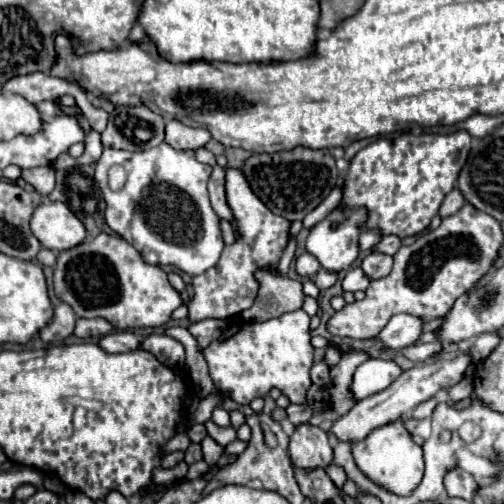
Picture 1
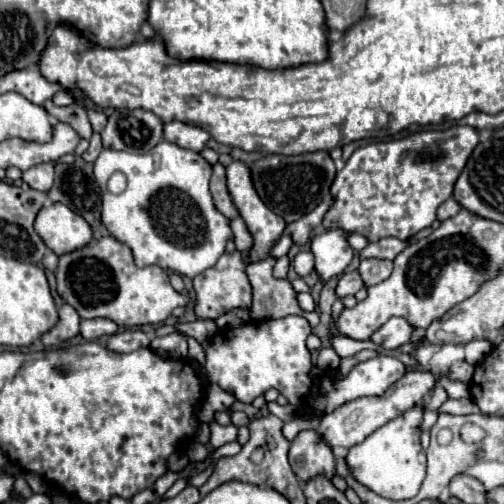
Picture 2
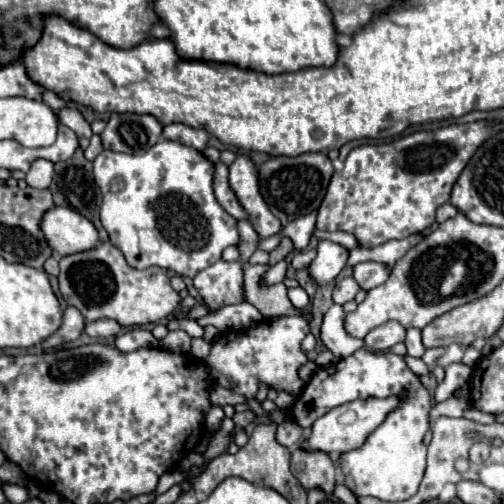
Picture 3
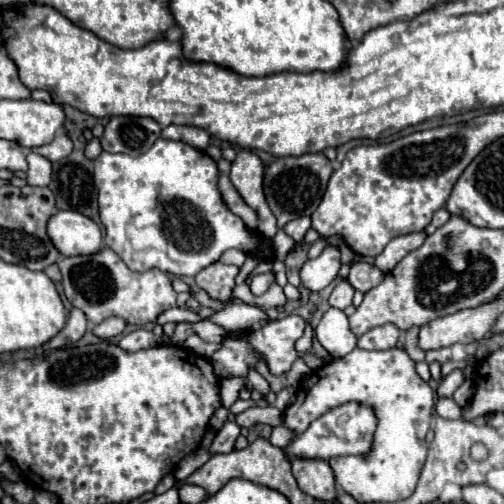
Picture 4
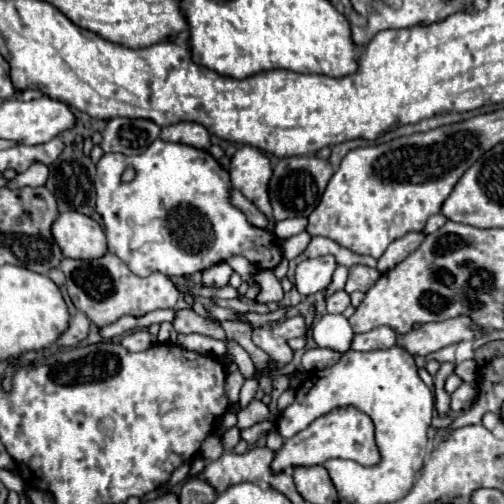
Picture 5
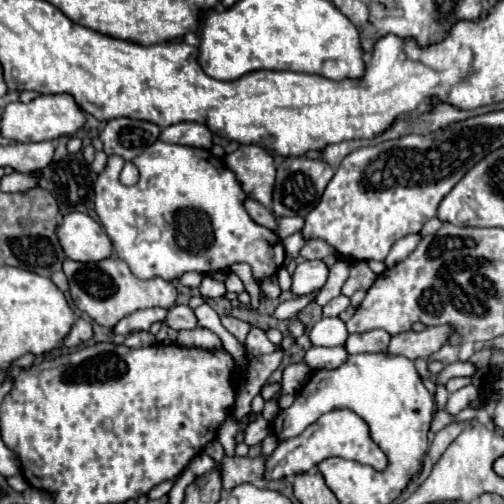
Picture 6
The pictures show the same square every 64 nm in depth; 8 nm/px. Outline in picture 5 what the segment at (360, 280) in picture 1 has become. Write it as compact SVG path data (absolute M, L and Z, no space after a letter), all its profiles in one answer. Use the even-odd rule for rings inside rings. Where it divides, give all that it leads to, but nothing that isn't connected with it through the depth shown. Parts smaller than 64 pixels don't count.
M344 290L332 294L332 296L326 300L326 308L328 308L330 314L340 314L340 312L344 312L348 306L350 306L350 296L348 296Z

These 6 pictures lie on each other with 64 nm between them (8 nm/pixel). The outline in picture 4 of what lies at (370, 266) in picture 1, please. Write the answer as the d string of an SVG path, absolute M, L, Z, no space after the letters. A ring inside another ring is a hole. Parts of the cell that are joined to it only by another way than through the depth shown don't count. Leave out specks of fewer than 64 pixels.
M364 262L352 264L350 274L348 274L348 282L352 284L352 288L360 290L360 292L368 292L370 288L378 286L382 282L382 278L384 278L384 272L380 272L376 266L370 266Z

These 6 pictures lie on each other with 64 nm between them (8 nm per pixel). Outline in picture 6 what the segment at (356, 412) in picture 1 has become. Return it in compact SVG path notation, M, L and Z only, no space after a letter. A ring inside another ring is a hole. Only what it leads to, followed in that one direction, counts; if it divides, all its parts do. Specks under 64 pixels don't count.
M336 410L336 412L324 414L316 424L308 426L300 436L280 442L278 448L266 458L264 478L270 482L270 480L296 476L296 474L306 474L306 472L312 472L320 460L330 456L358 460L362 464L376 468L378 472L382 472L388 466L388 458L372 442L366 422L360 416L356 416L352 410Z

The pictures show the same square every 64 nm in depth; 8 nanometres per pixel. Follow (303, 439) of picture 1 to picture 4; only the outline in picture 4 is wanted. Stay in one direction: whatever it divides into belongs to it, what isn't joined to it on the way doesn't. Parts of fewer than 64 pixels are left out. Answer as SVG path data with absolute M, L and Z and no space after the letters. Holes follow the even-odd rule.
M292 460L292 474L298 482L298 488L304 494L310 494L314 500L332 502L336 500L334 474L328 462L324 460Z

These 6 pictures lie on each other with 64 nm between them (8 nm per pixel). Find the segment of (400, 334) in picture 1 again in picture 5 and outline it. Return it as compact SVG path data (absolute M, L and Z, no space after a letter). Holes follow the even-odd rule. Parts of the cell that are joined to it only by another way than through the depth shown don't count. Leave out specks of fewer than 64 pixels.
M380 326L364 334L354 334L350 350L360 350L360 352L386 350L386 348L392 348L394 342L396 342L396 332L388 326Z

